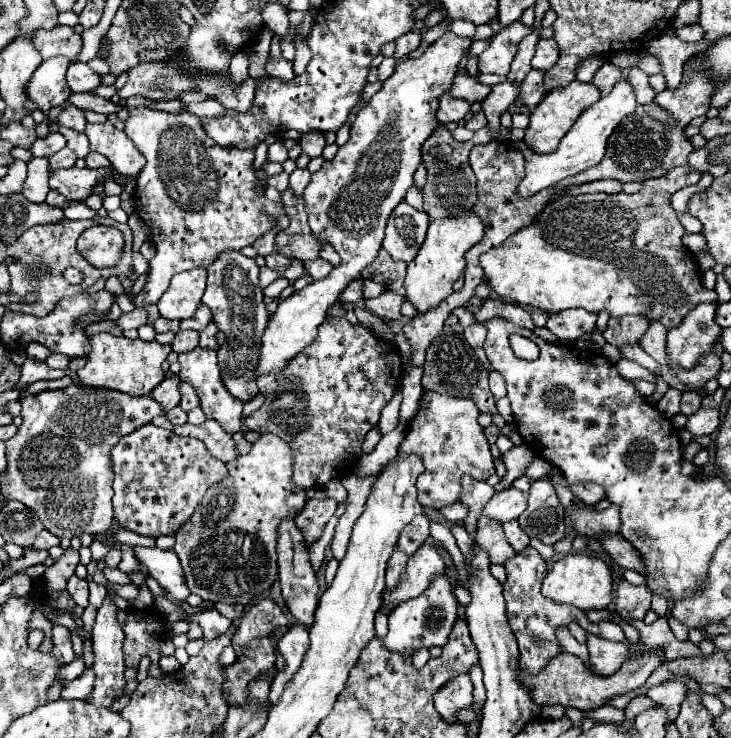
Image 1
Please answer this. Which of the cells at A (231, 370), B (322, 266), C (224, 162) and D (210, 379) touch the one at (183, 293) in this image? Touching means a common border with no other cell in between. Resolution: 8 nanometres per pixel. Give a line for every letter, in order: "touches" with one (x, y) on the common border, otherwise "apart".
A: touches (205, 285)
B: apart
C: touches (178, 274)
D: apart

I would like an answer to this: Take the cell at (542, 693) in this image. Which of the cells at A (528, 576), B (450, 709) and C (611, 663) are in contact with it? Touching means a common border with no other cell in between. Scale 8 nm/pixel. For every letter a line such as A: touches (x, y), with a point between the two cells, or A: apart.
A: touches (544, 666)
B: apart
C: touches (614, 672)

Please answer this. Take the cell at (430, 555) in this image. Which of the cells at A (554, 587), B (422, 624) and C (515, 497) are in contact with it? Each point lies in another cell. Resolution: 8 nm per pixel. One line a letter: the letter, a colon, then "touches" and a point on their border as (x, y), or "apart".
A: apart
B: touches (417, 595)
C: apart

